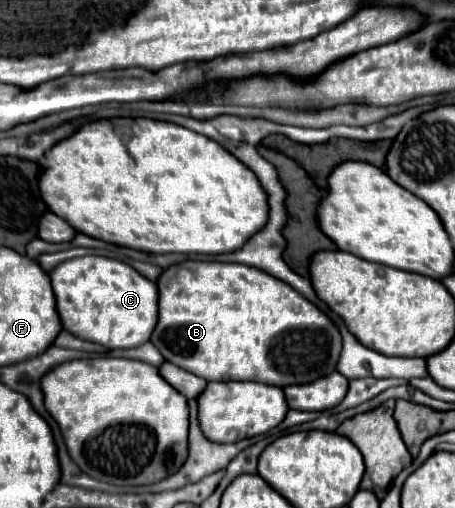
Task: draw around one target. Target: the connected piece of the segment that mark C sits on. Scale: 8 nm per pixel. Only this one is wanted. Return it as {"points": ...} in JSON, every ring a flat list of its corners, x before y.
{"points":[[88,255,88,257,78,257,72,261,60,263,50,273,50,279,52,279,56,309,60,313,62,325,72,335,92,343,100,343,108,349,128,349,128,347,138,347,150,341,150,333,154,331,154,325,158,321,158,287,156,283,148,281,130,265,116,259,108,259,108,257]]}

